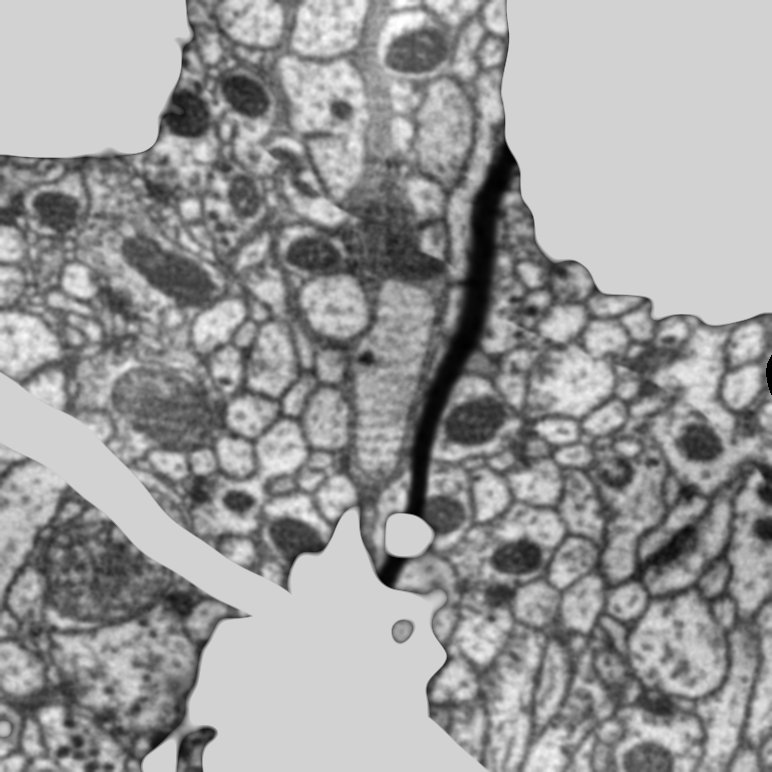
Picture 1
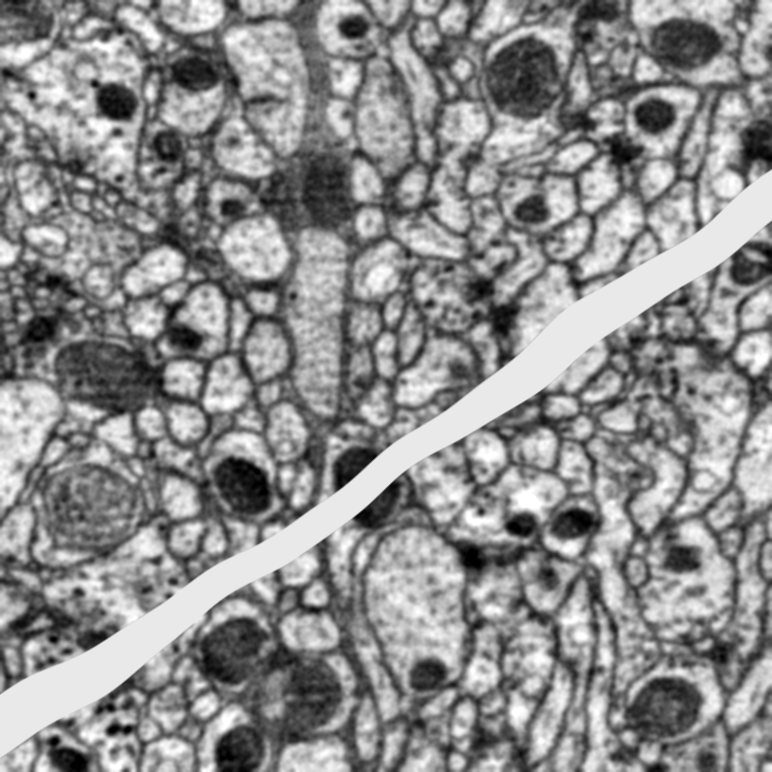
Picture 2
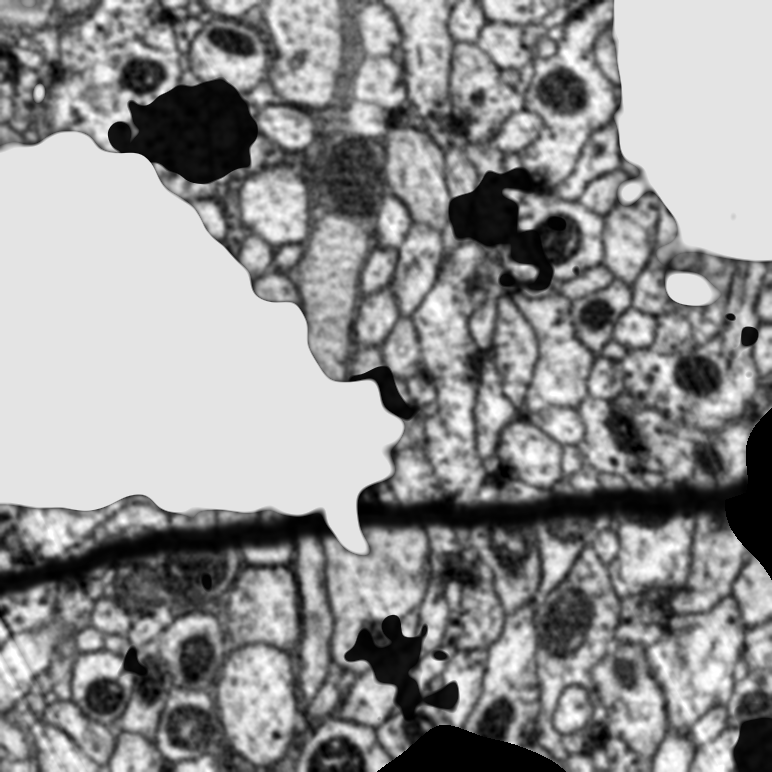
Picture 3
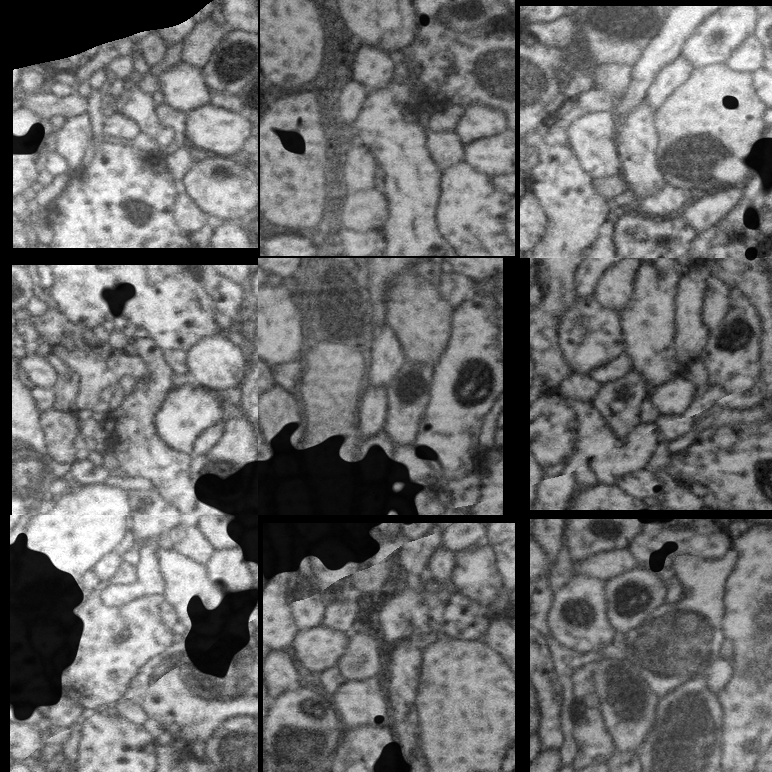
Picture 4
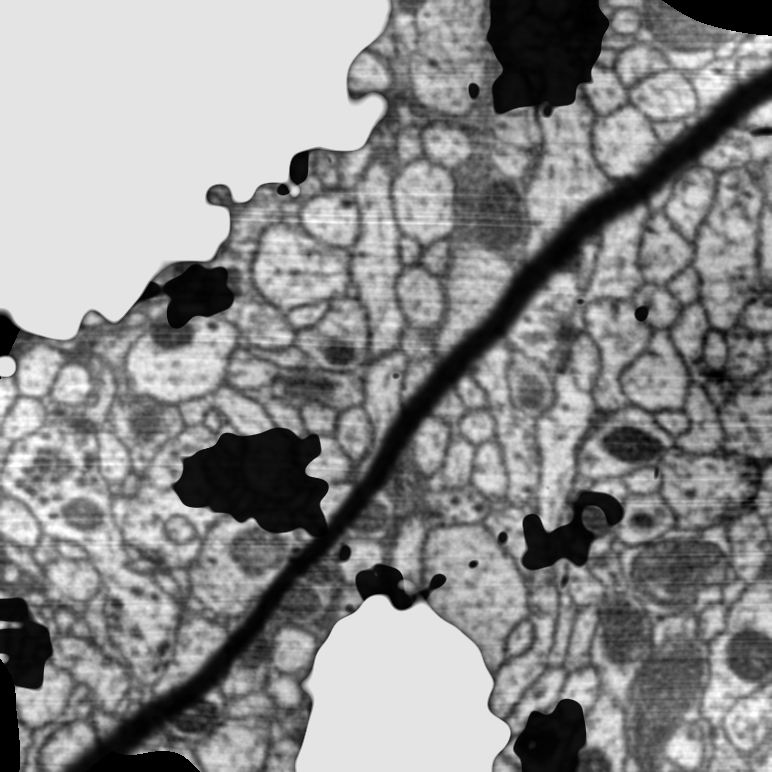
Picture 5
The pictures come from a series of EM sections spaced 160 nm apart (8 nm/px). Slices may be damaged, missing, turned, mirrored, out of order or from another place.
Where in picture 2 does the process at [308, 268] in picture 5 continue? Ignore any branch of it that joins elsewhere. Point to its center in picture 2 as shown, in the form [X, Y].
[146, 318]

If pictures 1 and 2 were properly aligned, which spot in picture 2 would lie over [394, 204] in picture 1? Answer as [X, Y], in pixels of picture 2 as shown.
[335, 169]

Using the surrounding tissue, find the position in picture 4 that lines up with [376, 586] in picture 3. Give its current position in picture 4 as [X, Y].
[478, 731]

